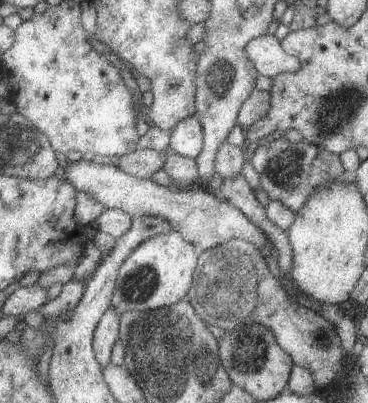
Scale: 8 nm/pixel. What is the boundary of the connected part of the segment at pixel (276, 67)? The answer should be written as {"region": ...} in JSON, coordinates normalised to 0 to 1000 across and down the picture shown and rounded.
{"region":[[[723,84],[688,94],[671,104],[666,127],[698,184],[734,196],[761,181],[791,181],[813,164],[796,139],[772,129],[761,102],[745,87]]]}

